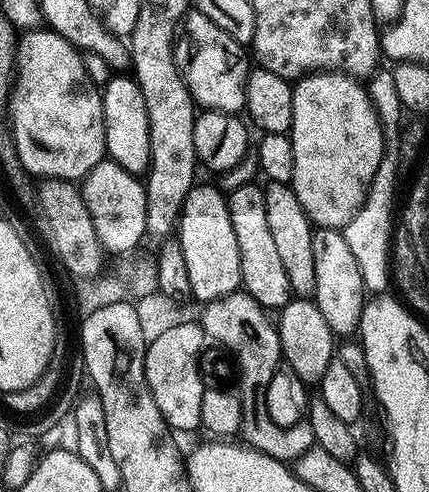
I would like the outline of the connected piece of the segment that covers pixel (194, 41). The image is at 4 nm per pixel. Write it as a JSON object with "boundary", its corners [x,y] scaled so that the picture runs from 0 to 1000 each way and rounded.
{"boundary":[[[480,35],[457,37],[441,63],[441,128],[445,120],[445,157],[441,169],[459,195],[462,207],[476,209],[492,226],[520,226],[527,234],[564,236],[566,224],[583,215],[585,175],[592,169],[592,146],[583,126],[538,89],[541,65],[506,43]]]}

